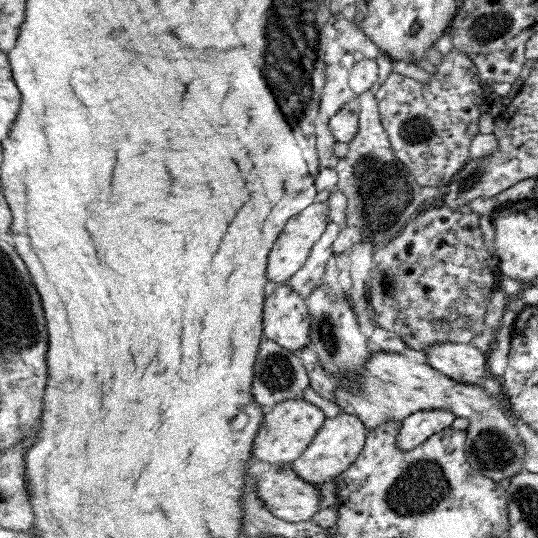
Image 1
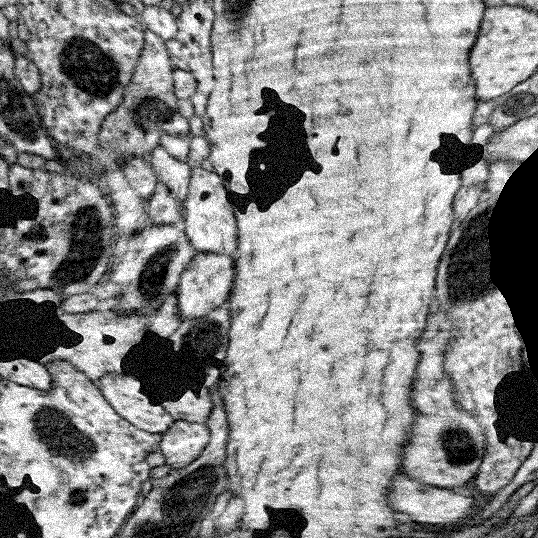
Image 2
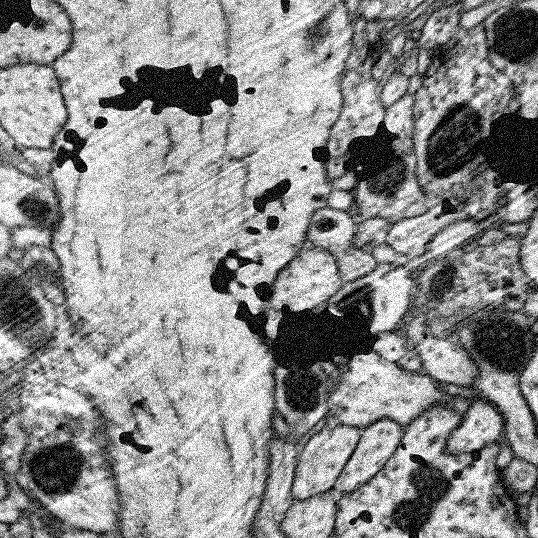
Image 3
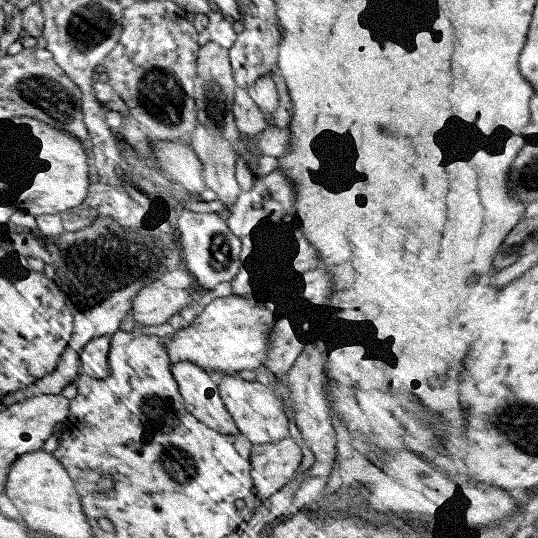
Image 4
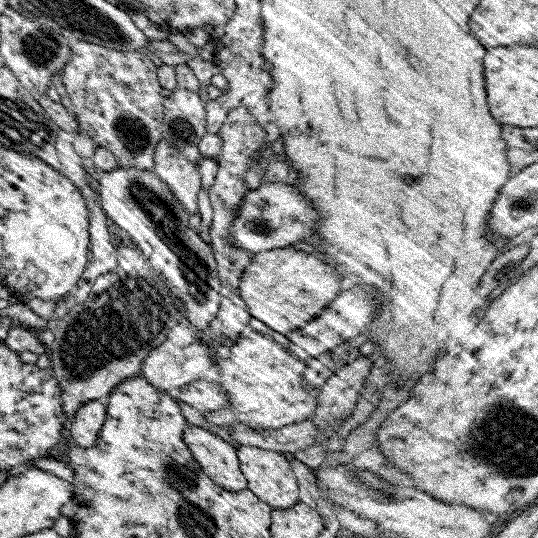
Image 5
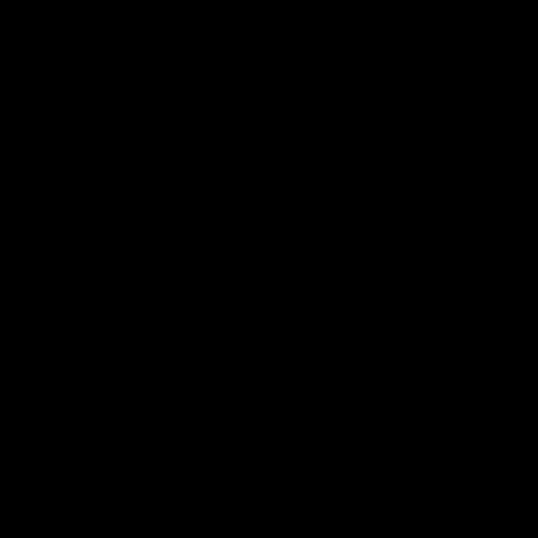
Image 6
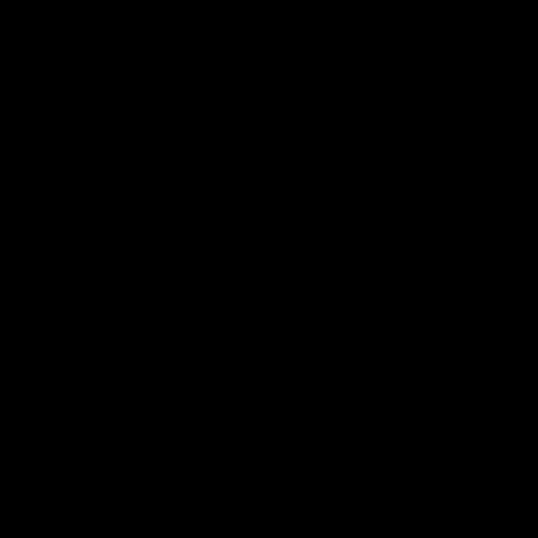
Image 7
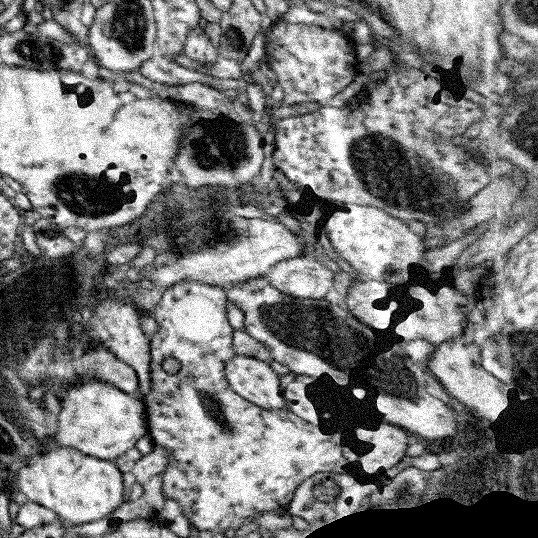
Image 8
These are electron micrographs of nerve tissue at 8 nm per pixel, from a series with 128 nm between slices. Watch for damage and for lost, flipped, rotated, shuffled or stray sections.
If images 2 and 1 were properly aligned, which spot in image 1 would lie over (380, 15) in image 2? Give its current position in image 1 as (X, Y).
(108, 71)

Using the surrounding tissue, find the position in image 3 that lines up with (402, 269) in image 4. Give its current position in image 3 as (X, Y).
(166, 307)

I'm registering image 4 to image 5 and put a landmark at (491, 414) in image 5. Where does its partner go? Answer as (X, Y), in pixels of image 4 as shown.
(497, 392)

